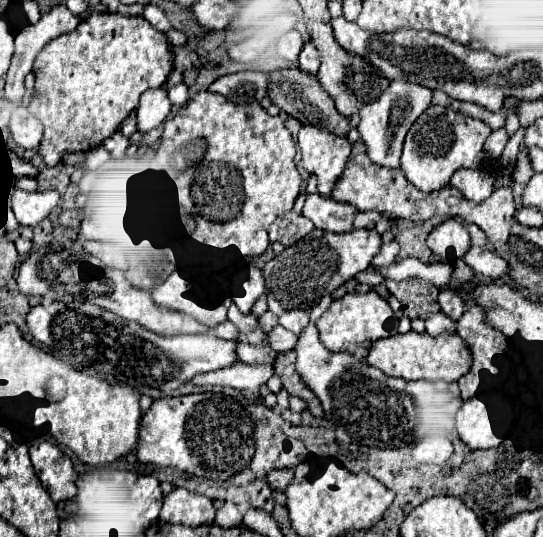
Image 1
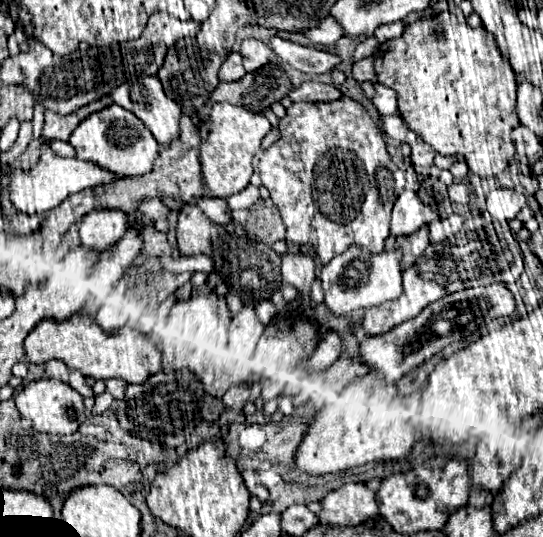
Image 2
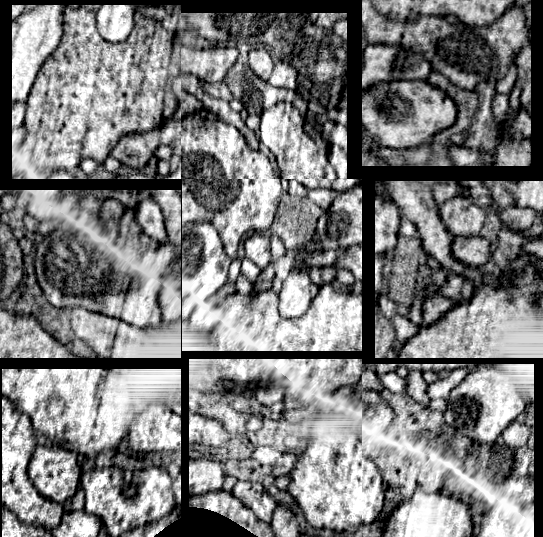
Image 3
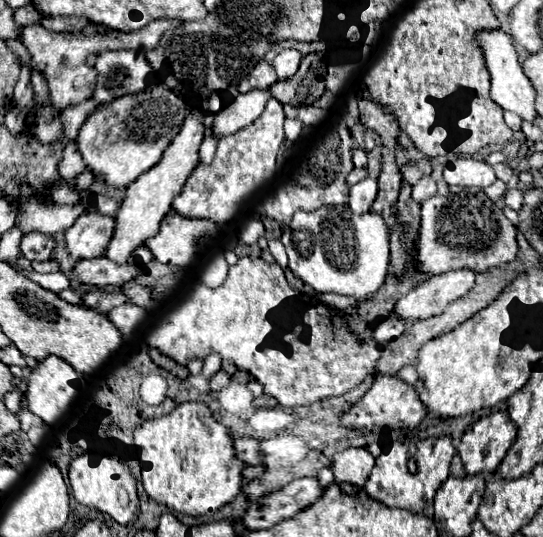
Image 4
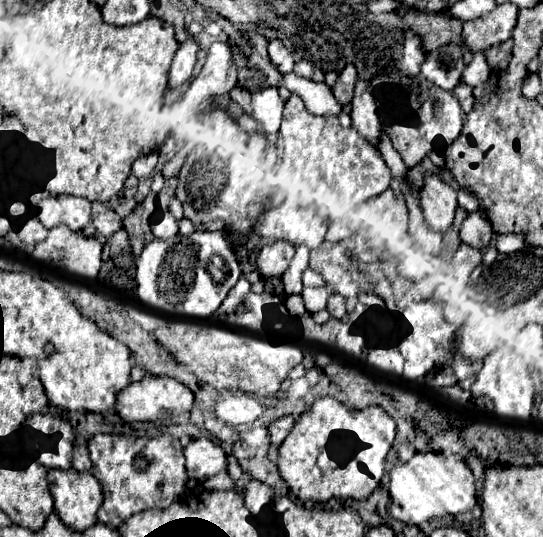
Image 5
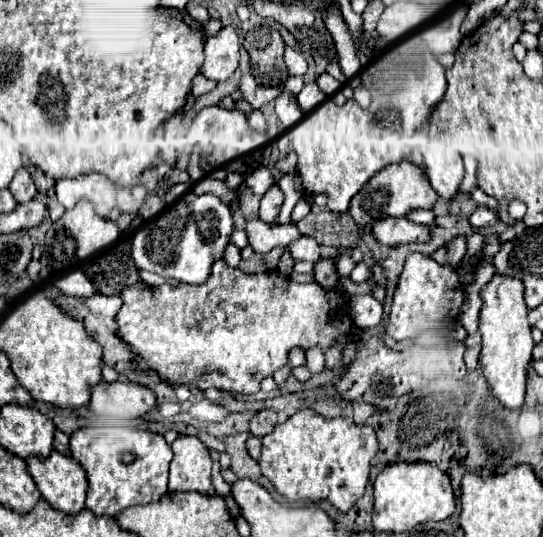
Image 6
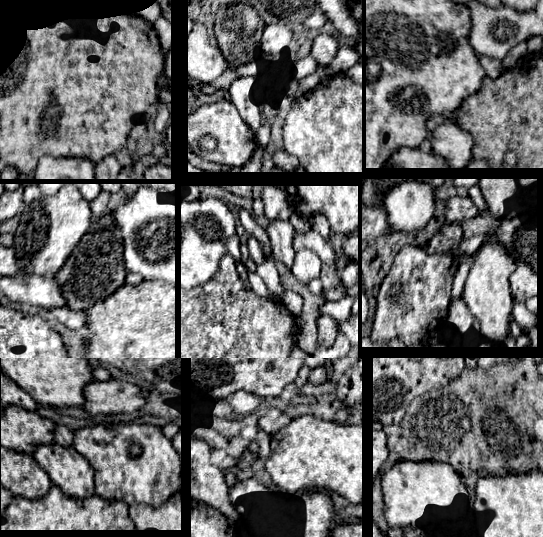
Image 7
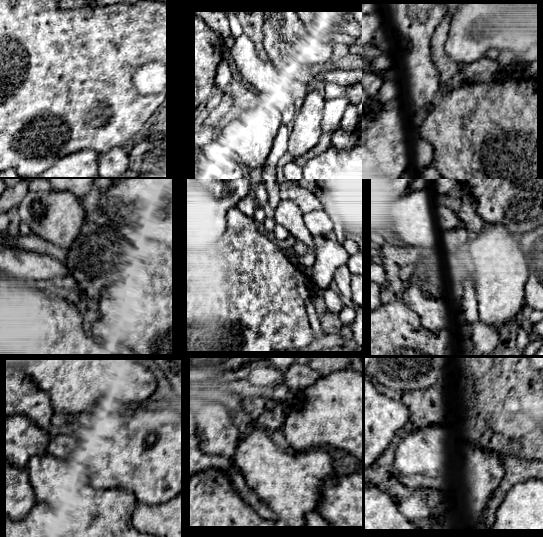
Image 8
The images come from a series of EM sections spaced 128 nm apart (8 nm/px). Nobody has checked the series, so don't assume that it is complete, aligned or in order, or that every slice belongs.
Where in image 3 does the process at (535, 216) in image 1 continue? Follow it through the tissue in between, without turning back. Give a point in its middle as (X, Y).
(515, 218)

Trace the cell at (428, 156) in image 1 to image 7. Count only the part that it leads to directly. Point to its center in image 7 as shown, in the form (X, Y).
(342, 133)

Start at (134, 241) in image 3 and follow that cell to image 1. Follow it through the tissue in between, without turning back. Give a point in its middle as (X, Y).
(148, 267)

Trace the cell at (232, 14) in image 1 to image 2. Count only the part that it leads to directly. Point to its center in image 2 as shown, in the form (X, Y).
(357, 18)

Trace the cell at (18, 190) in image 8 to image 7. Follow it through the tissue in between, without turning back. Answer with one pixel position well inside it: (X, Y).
(5, 207)

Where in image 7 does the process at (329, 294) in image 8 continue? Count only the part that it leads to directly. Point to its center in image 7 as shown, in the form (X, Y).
(314, 358)

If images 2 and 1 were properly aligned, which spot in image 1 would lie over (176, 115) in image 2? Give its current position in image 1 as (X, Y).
(376, 118)

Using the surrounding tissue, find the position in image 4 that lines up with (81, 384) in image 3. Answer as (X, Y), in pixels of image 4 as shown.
(476, 351)

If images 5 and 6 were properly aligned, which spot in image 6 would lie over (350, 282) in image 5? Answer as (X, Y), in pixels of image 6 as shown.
(344, 247)

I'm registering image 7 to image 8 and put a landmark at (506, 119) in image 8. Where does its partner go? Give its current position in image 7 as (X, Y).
(541, 106)

